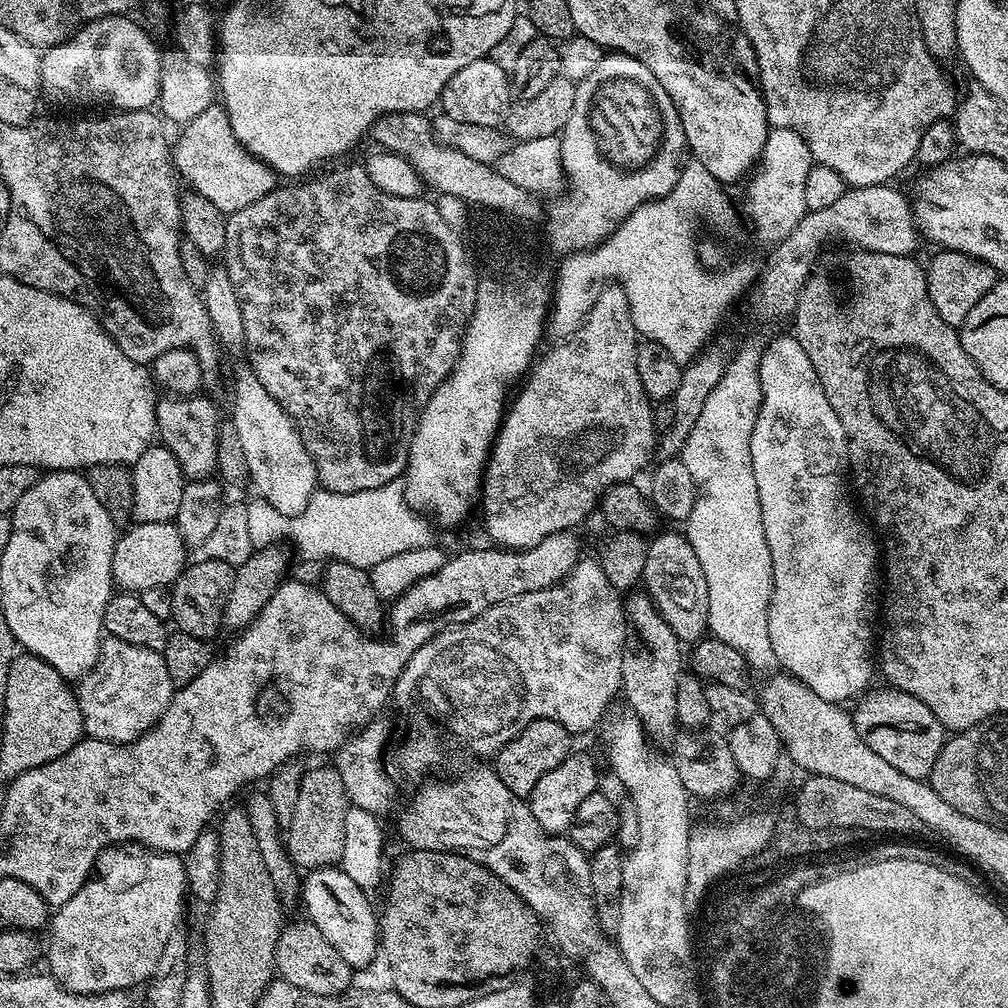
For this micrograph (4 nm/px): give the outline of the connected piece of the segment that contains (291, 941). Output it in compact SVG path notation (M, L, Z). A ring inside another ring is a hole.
M307 918L285 923L280 931L276 947L276 972L279 979L290 986L318 995L341 995L354 984L354 970L342 960L338 950L334 950L322 936L316 925Z

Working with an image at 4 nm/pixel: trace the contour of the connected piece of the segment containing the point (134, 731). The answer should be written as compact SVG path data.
M108 636L100 645L100 657L96 659L95 666L78 684L84 736L89 740L111 744L129 744L132 740L145 736L156 725L158 718L162 718L166 706L172 701L173 691L174 685L161 653Z

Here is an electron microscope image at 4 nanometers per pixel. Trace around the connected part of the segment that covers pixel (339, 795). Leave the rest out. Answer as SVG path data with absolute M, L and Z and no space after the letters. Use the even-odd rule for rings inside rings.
M335 767L311 768L302 778L294 814L286 826L288 856L300 870L331 868L339 865L342 846L346 843L346 810L350 807L348 795Z

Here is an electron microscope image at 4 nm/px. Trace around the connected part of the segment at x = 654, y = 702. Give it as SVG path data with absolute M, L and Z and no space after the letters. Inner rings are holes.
M629 591L623 601L626 638L622 646L622 696L628 699L627 707L640 719L649 741L656 746L668 746L678 735L678 682L682 675L680 667L683 664L685 667L686 656L680 653L680 640L674 630L666 626L662 614L658 614L647 592Z

